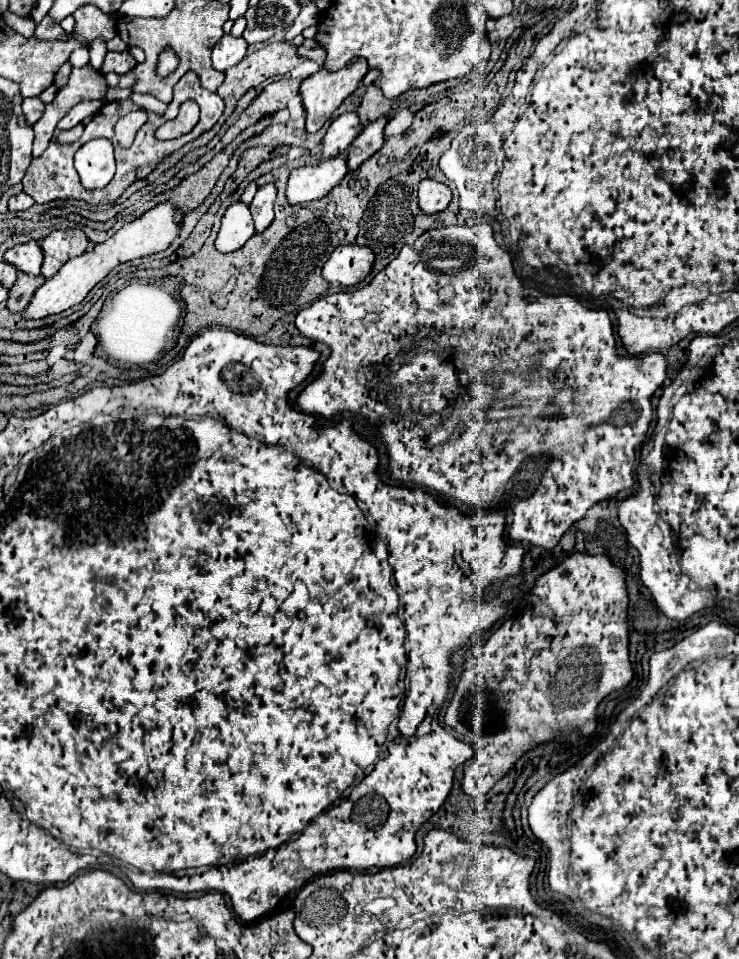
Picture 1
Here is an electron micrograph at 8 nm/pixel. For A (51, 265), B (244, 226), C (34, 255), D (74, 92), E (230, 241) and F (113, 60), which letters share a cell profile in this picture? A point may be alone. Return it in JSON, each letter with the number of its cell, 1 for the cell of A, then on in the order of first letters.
{"A":1,"B":2,"C":3,"D":4,"E":2,"F":5}

